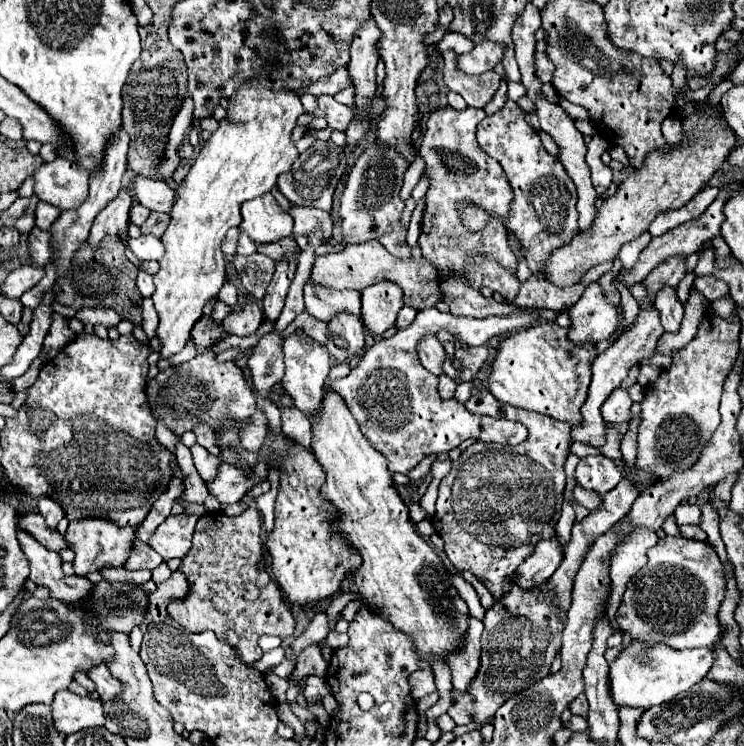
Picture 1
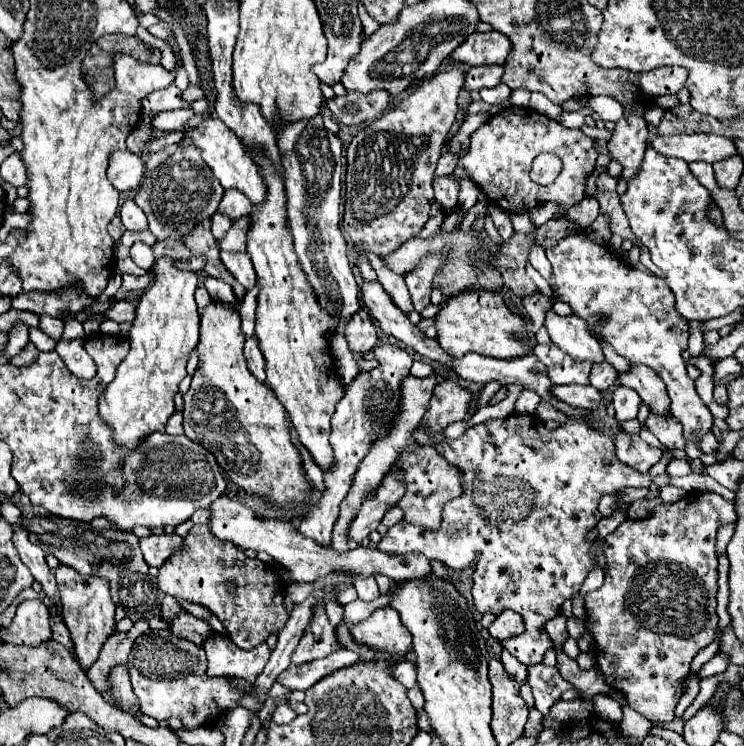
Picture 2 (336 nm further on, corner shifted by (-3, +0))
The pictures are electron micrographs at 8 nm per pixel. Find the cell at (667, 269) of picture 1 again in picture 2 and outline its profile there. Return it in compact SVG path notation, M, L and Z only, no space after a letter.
M604 360L604 364L594 364L594 368L590 372L590 384L594 388L602 390L602 392L606 388L614 386L616 384L616 378L618 378L618 372L616 372L616 368L608 360Z

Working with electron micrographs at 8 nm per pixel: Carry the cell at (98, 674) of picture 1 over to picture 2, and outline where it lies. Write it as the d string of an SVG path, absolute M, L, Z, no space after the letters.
M14 526L12 542L14 542L22 562L30 568L32 576L40 582L44 594L54 600L54 606L50 608L50 616L60 616L60 592L56 588L56 578L44 560L44 550L38 544L32 544L28 540L28 532L20 526Z

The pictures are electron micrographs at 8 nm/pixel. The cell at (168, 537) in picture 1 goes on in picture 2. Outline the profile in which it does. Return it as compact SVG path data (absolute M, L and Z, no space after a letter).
M152 534L148 538L140 538L140 548L146 564L160 568L168 560L168 556L180 552L182 542L184 540L176 534Z

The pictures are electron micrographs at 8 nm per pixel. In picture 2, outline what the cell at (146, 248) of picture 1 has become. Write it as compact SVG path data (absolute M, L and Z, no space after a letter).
M142 242L132 244L130 256L132 256L132 260L134 260L140 268L144 268L144 270L150 270L150 266L154 264L154 254L152 254L150 246L146 246L146 244L142 244Z

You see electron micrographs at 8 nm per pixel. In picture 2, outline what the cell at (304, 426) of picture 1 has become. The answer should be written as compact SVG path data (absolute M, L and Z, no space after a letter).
M206 278L204 280L204 286L206 286L206 290L208 290L208 294L210 294L212 300L216 300L220 304L228 304L232 308L238 306L236 304L236 294L232 292L232 286L230 284L226 284L222 280L216 280L216 278Z

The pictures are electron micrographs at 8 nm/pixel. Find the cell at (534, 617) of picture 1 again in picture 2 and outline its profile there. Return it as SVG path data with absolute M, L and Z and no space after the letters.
M618 432L614 444L616 444L618 460L628 464L640 474L648 474L650 468L662 458L662 452L658 448L652 448L640 436L634 436L634 434Z

